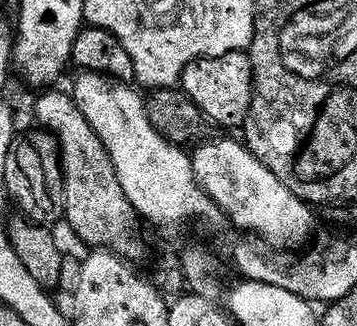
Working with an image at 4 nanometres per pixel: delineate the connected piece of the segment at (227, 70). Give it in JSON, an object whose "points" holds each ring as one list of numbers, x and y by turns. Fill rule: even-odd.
{"points":[[249,51,229,52,219,56,201,56,199,60,188,62,188,66,184,66,182,71,180,87,183,94,205,114,207,121,211,125,219,124,222,128,241,129,242,123,246,120,246,115,250,109,250,99,254,89]]}

